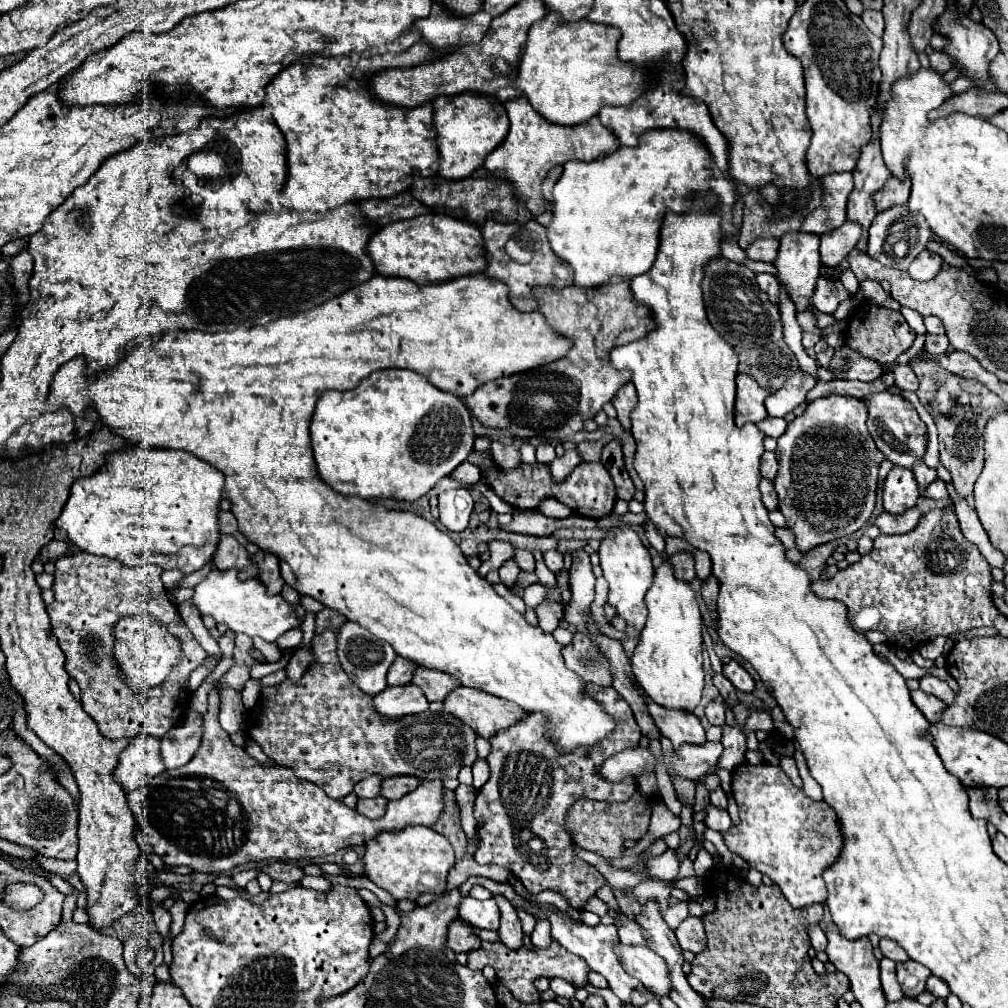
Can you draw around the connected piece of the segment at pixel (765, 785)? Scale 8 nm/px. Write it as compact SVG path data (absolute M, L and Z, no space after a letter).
M748 762L740 764L732 772L732 796L740 810L740 824L732 826L724 832L726 846L742 856L752 868L766 874L774 884L780 886L782 894L794 908L810 906L810 904L824 904L826 902L826 884L824 884L824 870L832 866L844 846L842 826L838 822L836 812L826 802L810 802L800 788L792 784L792 780L784 774L780 766L772 766L768 762L752 766Z

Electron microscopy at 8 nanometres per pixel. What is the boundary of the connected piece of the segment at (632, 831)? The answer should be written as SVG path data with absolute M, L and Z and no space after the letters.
M640 790L628 802L598 802L588 798L578 798L566 812L566 830L570 832L576 846L596 852L604 858L618 858L624 850L624 840L640 840L648 832L652 806L656 796L644 796Z

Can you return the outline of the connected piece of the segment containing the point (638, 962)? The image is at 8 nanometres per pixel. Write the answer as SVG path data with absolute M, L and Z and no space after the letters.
M618 944L616 950L628 974L638 978L654 996L662 998L670 994L672 980L670 980L670 972L664 958L660 958L650 948L644 948L644 946Z

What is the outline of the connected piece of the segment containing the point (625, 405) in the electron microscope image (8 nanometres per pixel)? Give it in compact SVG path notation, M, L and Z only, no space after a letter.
M626 382L618 394L612 398L612 404L618 412L618 420L624 428L630 428L630 410L636 406L638 398L636 398L636 390L634 390L634 384L632 382Z

